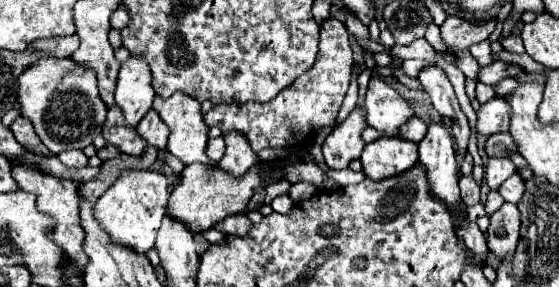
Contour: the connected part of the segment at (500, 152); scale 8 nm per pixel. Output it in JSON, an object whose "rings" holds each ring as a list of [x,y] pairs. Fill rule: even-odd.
{"rings":[[[508,131],[488,137],[486,145],[484,145],[484,151],[488,157],[510,157],[510,153],[516,149],[518,149],[518,145],[514,143],[514,139]]]}

